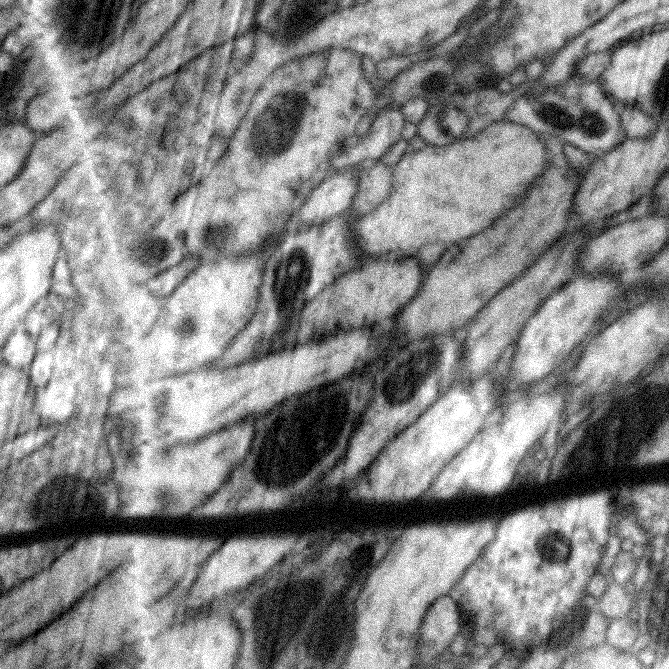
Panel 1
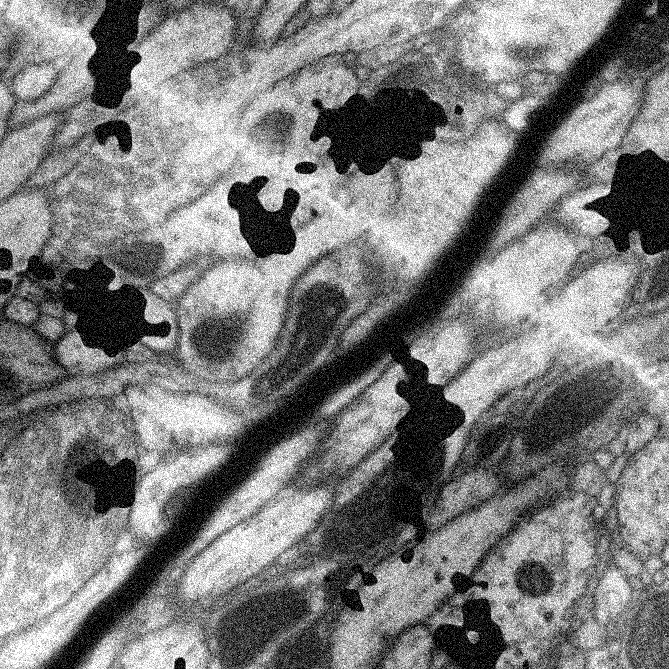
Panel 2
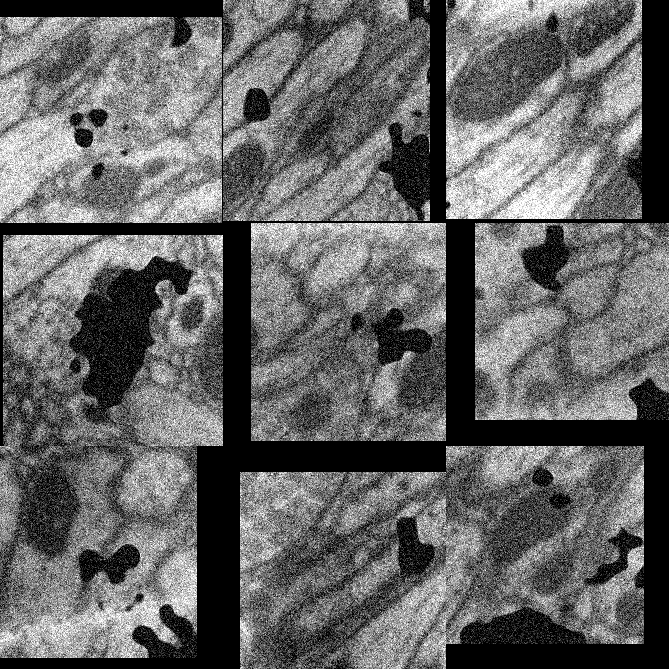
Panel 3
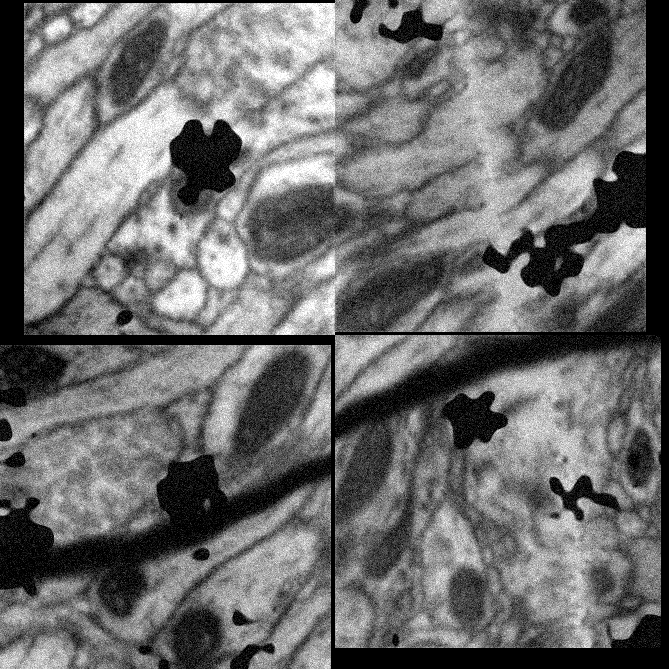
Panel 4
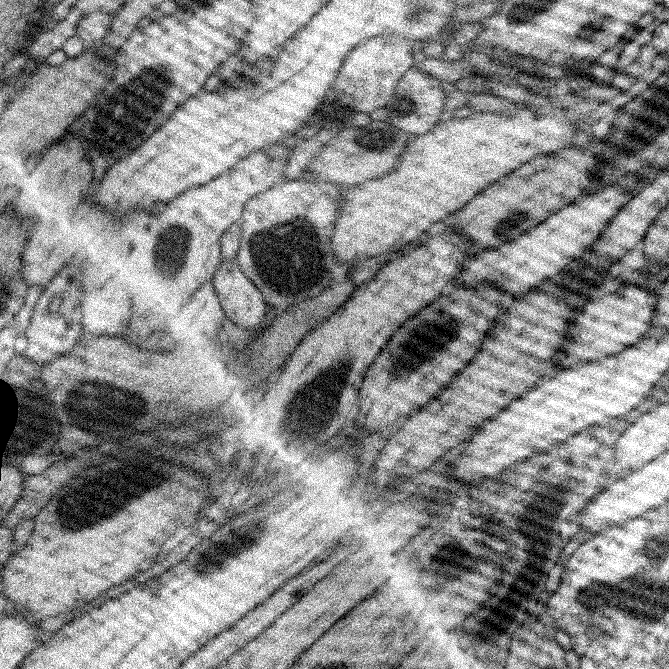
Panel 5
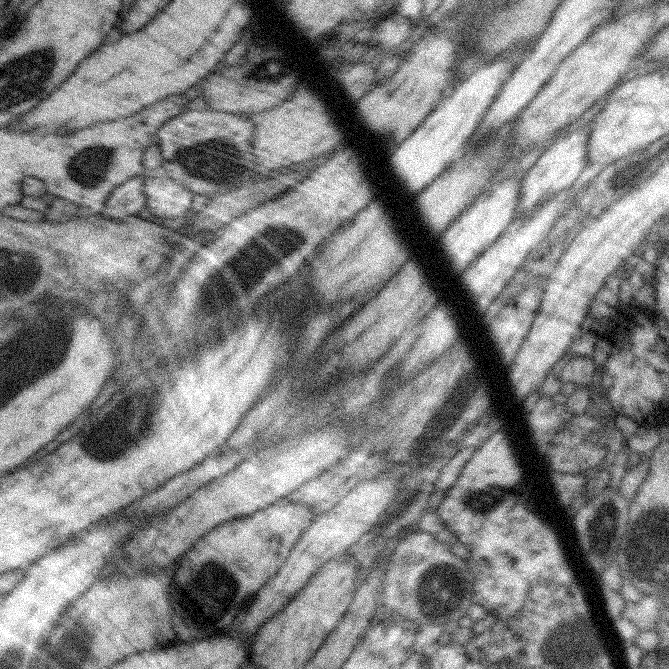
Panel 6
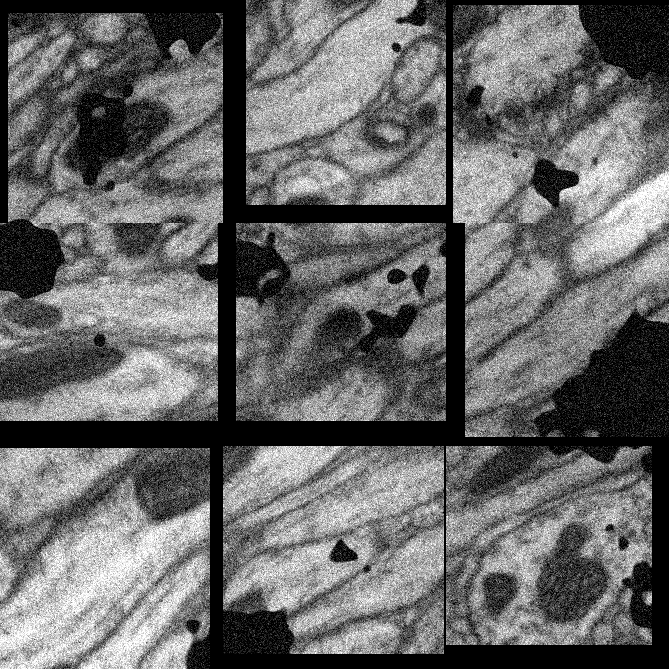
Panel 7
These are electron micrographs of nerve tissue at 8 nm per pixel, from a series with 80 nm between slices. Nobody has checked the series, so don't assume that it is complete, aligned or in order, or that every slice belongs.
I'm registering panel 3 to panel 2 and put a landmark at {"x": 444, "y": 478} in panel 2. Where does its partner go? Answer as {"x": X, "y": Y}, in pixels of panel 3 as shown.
{"x": 261, "y": 182}

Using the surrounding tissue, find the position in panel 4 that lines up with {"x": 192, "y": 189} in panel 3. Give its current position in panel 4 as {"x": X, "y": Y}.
{"x": 281, "y": 170}

